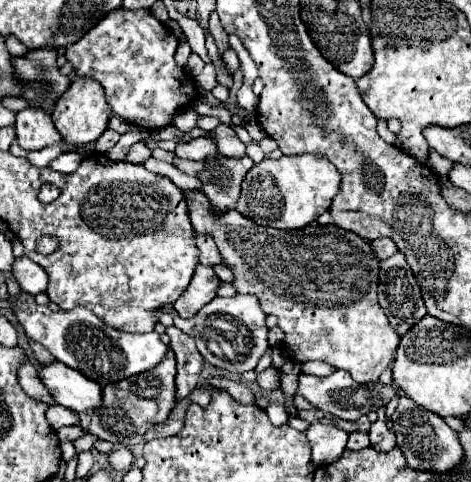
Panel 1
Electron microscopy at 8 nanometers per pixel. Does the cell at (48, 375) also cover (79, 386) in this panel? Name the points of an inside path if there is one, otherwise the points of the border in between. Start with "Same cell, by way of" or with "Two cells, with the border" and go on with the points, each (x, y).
Same cell, by way of (63, 382)

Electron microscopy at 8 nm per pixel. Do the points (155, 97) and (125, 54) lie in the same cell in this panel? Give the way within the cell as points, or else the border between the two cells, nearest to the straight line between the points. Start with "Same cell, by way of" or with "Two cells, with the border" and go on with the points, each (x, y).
Same cell, by way of (159, 93), (145, 72), (124, 69)

